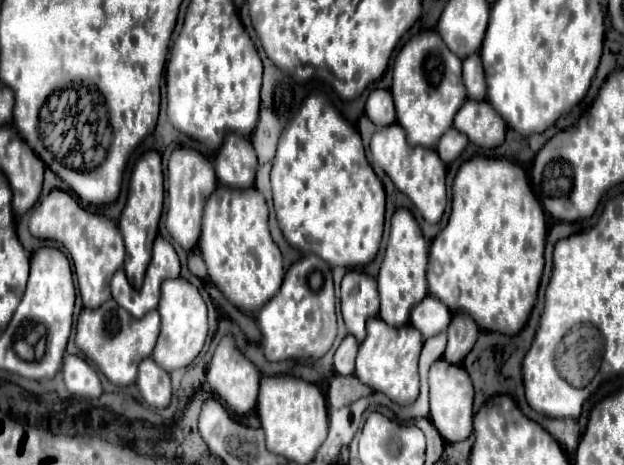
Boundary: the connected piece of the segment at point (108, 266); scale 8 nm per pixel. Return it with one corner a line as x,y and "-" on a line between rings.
54,189
32,209
28,225
34,237
58,241
68,249
74,259
74,273
78,277
84,307
96,309
110,299
110,279
118,269
122,269
126,257
124,241
114,221
88,213
66,191

